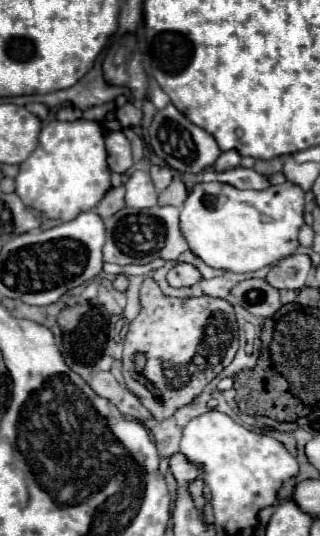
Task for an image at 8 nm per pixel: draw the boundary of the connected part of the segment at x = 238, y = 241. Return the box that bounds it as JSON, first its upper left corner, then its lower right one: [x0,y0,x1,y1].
[181,181,303,273]

